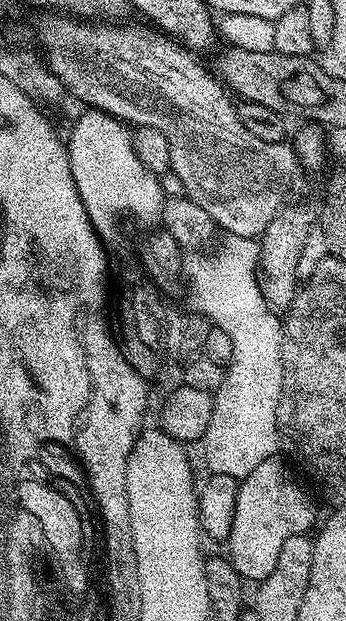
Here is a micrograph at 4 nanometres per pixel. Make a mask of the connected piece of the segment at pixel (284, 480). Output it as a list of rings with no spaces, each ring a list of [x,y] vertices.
[[[280,458],[258,462],[250,474],[239,481],[233,522],[226,539],[226,555],[234,570],[245,582],[259,582],[271,574],[278,562],[282,545],[295,536],[305,535],[312,523],[317,523],[312,500],[300,489],[300,484],[288,473]]]

